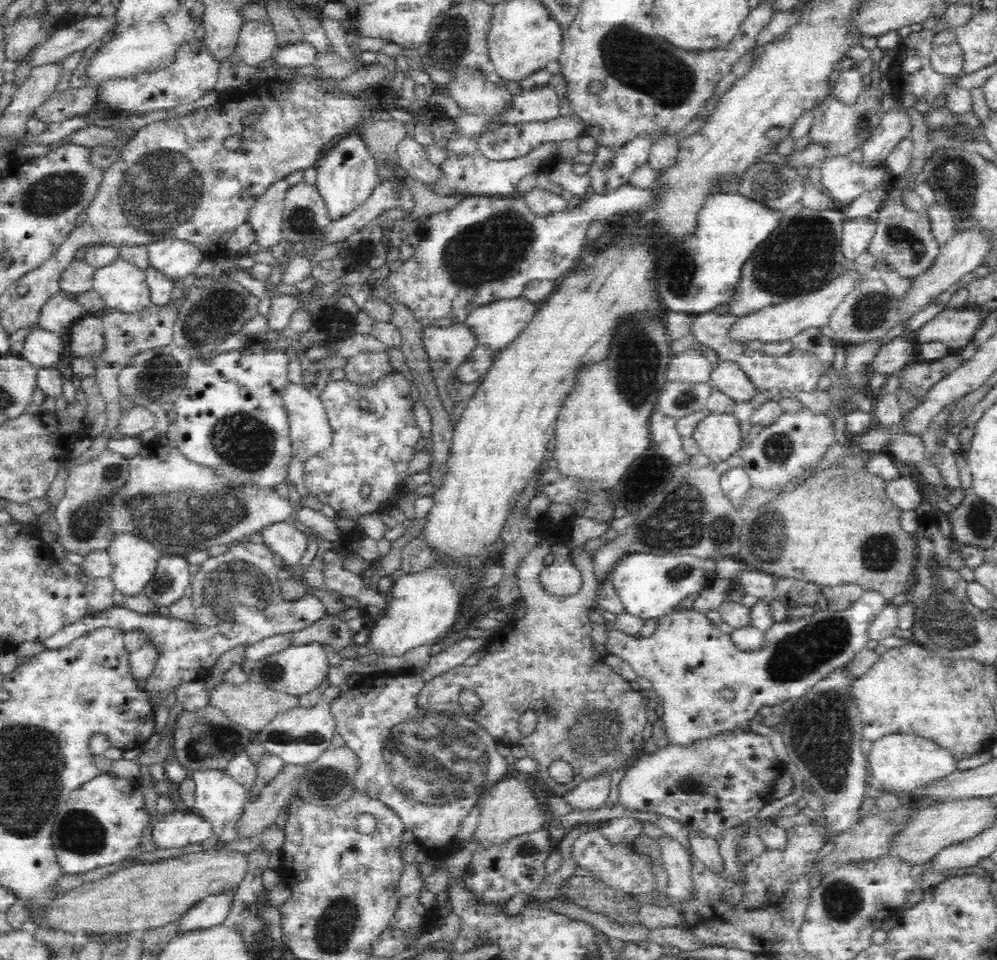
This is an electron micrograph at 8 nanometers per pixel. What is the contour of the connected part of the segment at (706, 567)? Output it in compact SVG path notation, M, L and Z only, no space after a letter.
M633 552L624 555L611 571L611 580L625 606L625 611L640 618L656 618L672 613L675 608L688 596L698 596L704 590L710 590L716 584L716 564L718 556L694 556L693 554L652 554L647 552Z

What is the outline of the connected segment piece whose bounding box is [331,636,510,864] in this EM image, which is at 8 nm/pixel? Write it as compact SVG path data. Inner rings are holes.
M474 636L458 641L443 651L432 655L420 674L390 680L384 688L359 687L344 689L331 704L335 716L336 730L362 760L362 766L351 784L351 790L358 790L369 800L378 802L392 810L400 823L402 831L410 832L418 842L421 857L431 862L443 864L454 852L455 840L464 828L464 820L476 807L482 788L494 784L507 776L510 770L506 757L498 752L497 738L478 721L468 716L448 710L429 711L417 701L419 690L433 676L444 670L464 664L474 652L486 650L491 636Z

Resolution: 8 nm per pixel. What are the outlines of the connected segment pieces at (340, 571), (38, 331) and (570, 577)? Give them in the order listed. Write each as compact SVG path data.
M339 562L332 565L324 564L324 569L326 577L326 586L324 588L330 592L336 591L341 596L355 598L362 605L368 602L375 602L381 608L386 606L383 596L370 589L366 589L362 578L344 569Z
M32 326L24 336L21 358L36 368L55 366L62 348L60 334Z
M551 546L549 558L538 572L537 582L541 590L554 597L574 594L581 586L580 573L570 560L566 546Z

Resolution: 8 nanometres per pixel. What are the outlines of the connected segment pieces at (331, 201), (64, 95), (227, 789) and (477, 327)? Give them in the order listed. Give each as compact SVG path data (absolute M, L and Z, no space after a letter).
M350 135L340 139L317 163L315 183L324 201L328 218L336 220L360 206L378 182L377 176L375 158L369 153L360 135Z
M88 85L73 89L67 86L53 92L35 114L45 123L65 121L69 118L84 116L94 109L96 89Z
M226 768L188 769L187 777L195 783L195 810L213 822L215 834L220 834L229 822L236 822L244 808L246 789L227 772Z
M520 297L499 299L486 305L476 306L468 312L463 325L473 335L474 347L488 347L489 354L495 358L506 346L513 342L522 330L526 329L529 321L534 317L538 306L522 300Z

